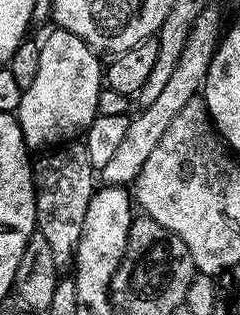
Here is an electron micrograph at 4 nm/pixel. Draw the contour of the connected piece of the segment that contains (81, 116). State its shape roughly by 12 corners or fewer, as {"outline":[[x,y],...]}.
{"outline":[[61,27],[41,40],[17,113],[47,150],[95,121],[105,68]]}

